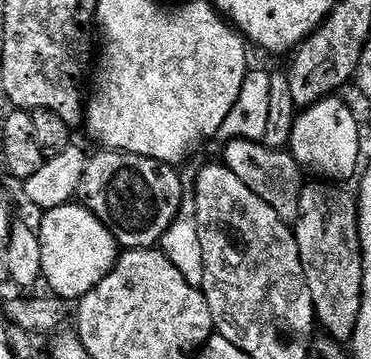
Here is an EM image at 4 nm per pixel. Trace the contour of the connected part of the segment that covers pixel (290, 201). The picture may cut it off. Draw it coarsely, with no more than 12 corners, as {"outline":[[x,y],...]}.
{"outline":[[233,140],[223,163],[278,218],[299,217],[303,171],[287,151]]}

